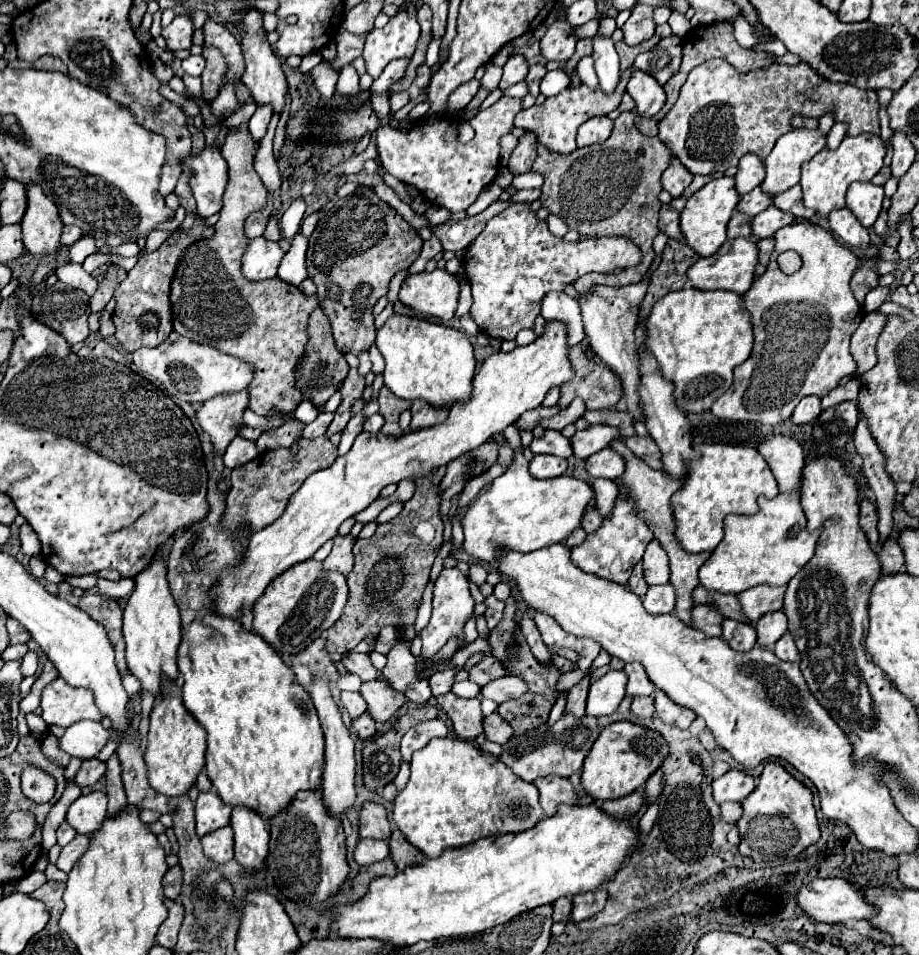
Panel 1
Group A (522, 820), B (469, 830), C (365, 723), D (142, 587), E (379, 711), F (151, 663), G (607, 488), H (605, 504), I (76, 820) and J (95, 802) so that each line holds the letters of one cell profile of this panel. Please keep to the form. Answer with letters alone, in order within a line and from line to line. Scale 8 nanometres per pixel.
A B
C
D F
E
G H
I J

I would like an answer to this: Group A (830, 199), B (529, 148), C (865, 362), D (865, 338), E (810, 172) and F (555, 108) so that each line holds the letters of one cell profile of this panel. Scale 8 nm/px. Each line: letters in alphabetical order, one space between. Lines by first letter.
A E
B
C D
F

